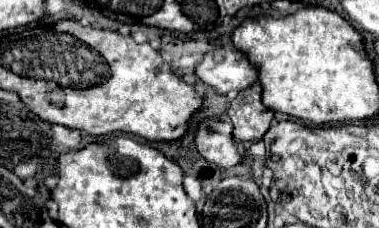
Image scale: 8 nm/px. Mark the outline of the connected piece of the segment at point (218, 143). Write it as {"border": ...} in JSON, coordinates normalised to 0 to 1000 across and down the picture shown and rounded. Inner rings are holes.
{"border":[[[541,526],[520,570],[520,649],[546,711],[578,737],[609,737],[641,711],[646,675],[615,614],[615,561],[604,535]]]}

